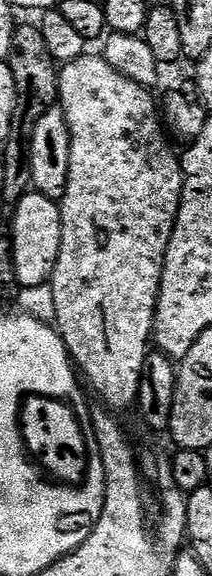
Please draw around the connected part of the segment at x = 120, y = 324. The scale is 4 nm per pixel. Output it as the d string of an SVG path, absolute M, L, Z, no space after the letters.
M86 53L80 55L75 61L64 64L57 76L59 89L57 98L63 113L67 117L67 125L71 133L71 165L67 173L67 189L65 196L59 200L61 208L61 248L59 257L55 261L51 288L53 287L53 307L57 310L55 326L61 333L61 339L69 351L69 358L73 360L76 370L82 376L89 378L93 391L114 412L125 411L137 402L139 385L141 384L141 370L146 357L151 350L153 338L153 322L157 316L157 295L161 291L161 274L165 264L167 245L171 241L173 226L179 213L181 204L181 189L183 186L183 172L181 159L173 152L170 136L167 134L166 125L163 122L159 103L153 100L154 92L148 87L131 81L131 77L123 77L119 69L111 69L111 65L100 54Z

